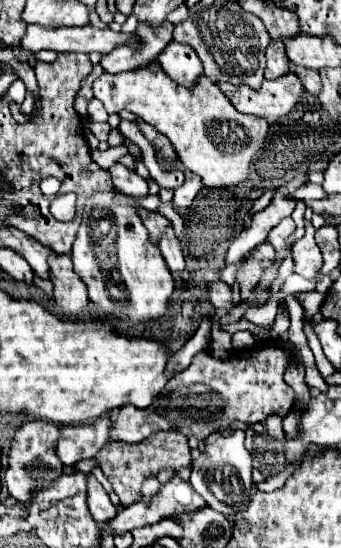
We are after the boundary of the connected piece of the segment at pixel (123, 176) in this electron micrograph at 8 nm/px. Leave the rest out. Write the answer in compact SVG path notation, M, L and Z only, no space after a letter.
M114 163L114 165L110 167L110 175L112 175L112 181L114 181L114 187L116 187L116 189L126 191L128 195L148 197L148 183L146 183L138 173L126 169L126 167L120 165L120 163Z

